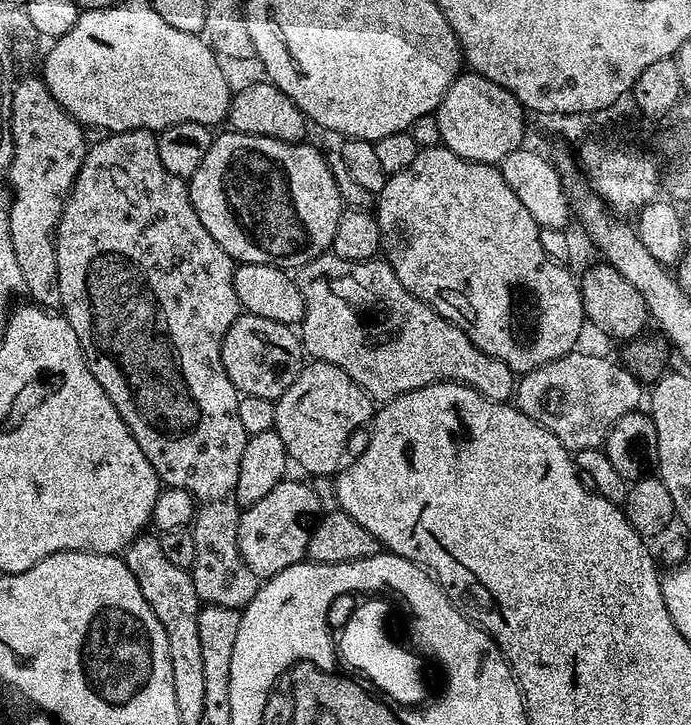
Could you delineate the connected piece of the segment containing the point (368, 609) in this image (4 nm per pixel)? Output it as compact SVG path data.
M382 598L365 600L368 601L358 605L345 622L340 640L338 636L338 652L343 663L347 667L352 666L353 671L360 673L392 700L409 706L423 703L427 697L422 662L393 638L390 630L390 608L387 605L389 603Z

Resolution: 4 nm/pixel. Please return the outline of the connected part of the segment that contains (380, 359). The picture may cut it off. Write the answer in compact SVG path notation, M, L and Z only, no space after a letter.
M325 254L305 264L298 272L300 293L304 299L304 318L298 325L298 335L305 353L313 361L321 360L346 370L367 396L376 402L387 402L427 384L465 384L488 400L508 402L516 391L517 373L493 356L487 356L458 326L422 302L402 282L383 258L350 262Z

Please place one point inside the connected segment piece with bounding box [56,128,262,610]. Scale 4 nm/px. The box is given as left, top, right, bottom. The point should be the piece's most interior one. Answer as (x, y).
(150, 294)

